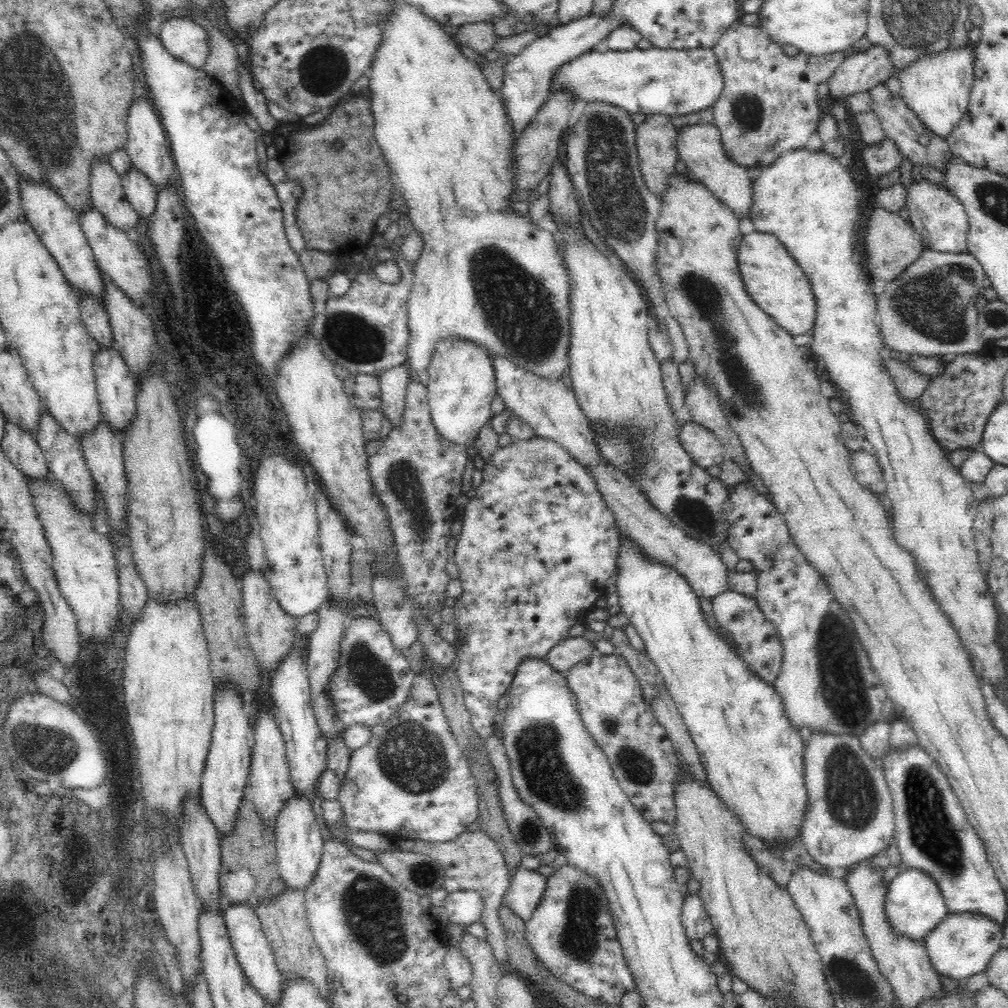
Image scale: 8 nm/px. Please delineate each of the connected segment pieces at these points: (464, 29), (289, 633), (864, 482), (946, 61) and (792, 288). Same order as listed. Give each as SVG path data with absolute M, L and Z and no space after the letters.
M480 21L475 23L466 23L459 26L454 34L454 39L458 43L462 43L478 54L484 54L487 51L494 50L496 29L494 25L488 21Z
M248 568L240 580L240 585L243 604L242 618L249 647L253 650L259 666L271 674L280 666L280 662L286 658L286 654L293 652L298 619L282 610L276 597L272 594L269 582L260 570L256 572Z
M870 449L851 451L849 465L856 482L875 494L886 491L887 486L882 469Z
M966 42L955 49L931 52L897 73L901 83L900 97L920 117L920 121L940 138L948 136L966 112L974 80L974 50L975 45Z
M752 232L743 236L738 252L739 271L752 301L769 314L792 336L813 330L816 318L816 297L812 285L796 260L776 236Z

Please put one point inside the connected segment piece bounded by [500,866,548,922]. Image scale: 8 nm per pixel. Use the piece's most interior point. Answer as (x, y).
(526, 890)

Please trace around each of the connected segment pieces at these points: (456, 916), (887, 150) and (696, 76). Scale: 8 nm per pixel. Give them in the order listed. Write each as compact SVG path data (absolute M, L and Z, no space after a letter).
M457 890L448 893L444 899L448 923L457 924L460 929L480 920L485 903L475 890Z
M884 137L875 145L865 145L861 152L861 158L868 176L881 178L882 175L899 168L903 156L896 147L896 143L888 137Z
M597 47L595 50L580 54L564 63L553 74L551 92L569 92L569 96L584 102L604 102L623 108L630 114L663 114L668 116L699 112L710 108L720 96L723 87L723 73L717 61L717 56L711 48L695 49L658 49L655 47L648 50L608 50Z

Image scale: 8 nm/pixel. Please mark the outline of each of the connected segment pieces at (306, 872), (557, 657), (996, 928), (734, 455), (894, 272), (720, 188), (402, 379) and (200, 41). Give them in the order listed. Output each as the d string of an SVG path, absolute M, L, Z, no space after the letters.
M294 794L278 814L274 824L274 841L277 849L276 864L278 865L281 879L287 888L304 892L316 876L316 870L323 858L323 845L325 841L320 834L318 820L312 811L311 801L303 796Z
M568 636L553 646L544 659L556 672L561 673L567 672L572 666L577 665L578 662L588 658L594 652L596 650L593 642L582 636Z
M962 912L949 913L934 930L925 937L925 949L933 970L939 976L948 976L962 982L985 970L992 955L1000 948L1003 927L989 918Z
M697 374L690 384L690 390L684 393L684 406L689 409L692 421L708 428L717 436L726 449L726 458L737 462L745 470L745 474L748 474L750 463L738 434L732 430L716 394Z
M874 205L866 220L866 234L864 234L864 245L861 247L866 252L864 265L866 272L871 278L880 278L890 282L900 273L908 268L916 258L920 258L925 246L922 238L916 235L914 228L896 212L888 211L880 206Z
M714 123L690 124L676 128L679 159L687 166L688 174L706 185L716 198L728 205L738 216L749 216L752 204L752 180L745 166L732 162L722 148L721 134Z
M405 365L386 369L379 378L381 389L382 414L390 421L392 427L401 423L401 414L405 409L405 396L411 382Z
M168 17L160 25L159 38L173 57L203 69L210 44L202 26L188 17Z

